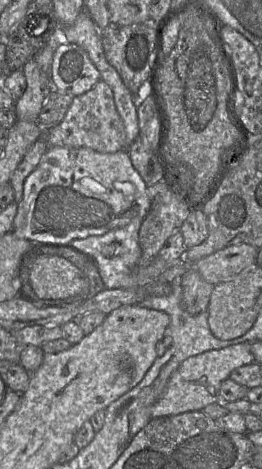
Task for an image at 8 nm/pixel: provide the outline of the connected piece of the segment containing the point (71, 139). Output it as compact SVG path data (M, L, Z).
M101 79L86 93L73 97L63 120L46 131L44 139L49 147L84 147L100 153L115 153L125 149L125 129L109 85Z

